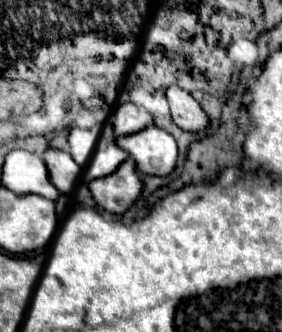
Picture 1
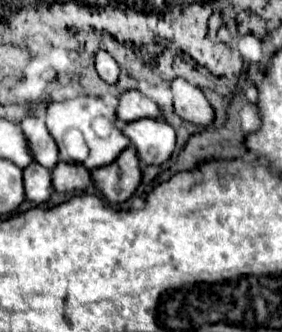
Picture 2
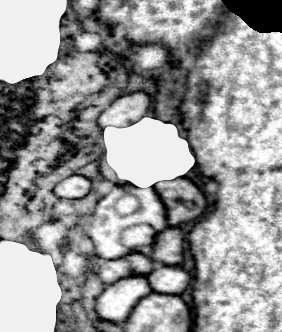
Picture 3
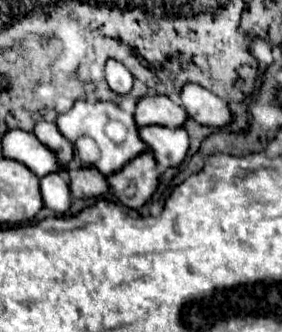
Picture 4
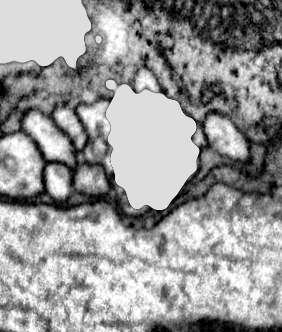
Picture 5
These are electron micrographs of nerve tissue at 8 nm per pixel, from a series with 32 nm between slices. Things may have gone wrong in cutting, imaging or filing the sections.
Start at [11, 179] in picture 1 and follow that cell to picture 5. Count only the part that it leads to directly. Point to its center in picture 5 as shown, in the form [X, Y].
[55, 147]

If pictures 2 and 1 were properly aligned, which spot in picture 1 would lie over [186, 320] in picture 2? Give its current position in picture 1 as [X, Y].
[203, 330]

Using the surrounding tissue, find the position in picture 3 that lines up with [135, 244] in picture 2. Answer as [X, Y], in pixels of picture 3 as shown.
[248, 199]

